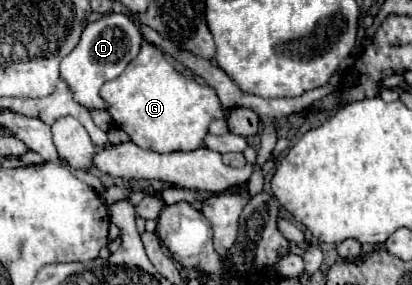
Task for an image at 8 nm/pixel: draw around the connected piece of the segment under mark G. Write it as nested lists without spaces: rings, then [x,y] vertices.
[[[144,42],[140,48],[140,54],[126,66],[126,70],[112,82],[106,82],[100,90],[100,96],[110,104],[108,112],[114,118],[114,122],[132,138],[134,144],[138,144],[144,150],[154,152],[192,152],[204,146],[204,138],[208,136],[208,126],[212,120],[224,118],[226,108],[222,106],[216,90],[208,84],[200,84],[194,76],[184,76],[180,70],[176,70],[164,52],[156,48],[150,42]]]

